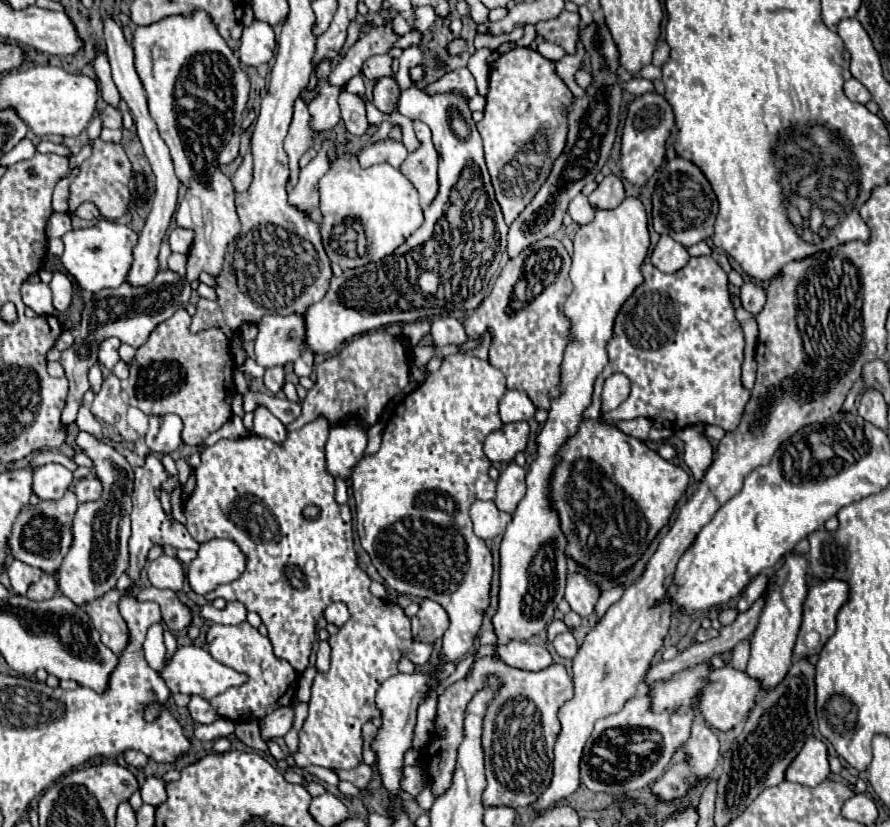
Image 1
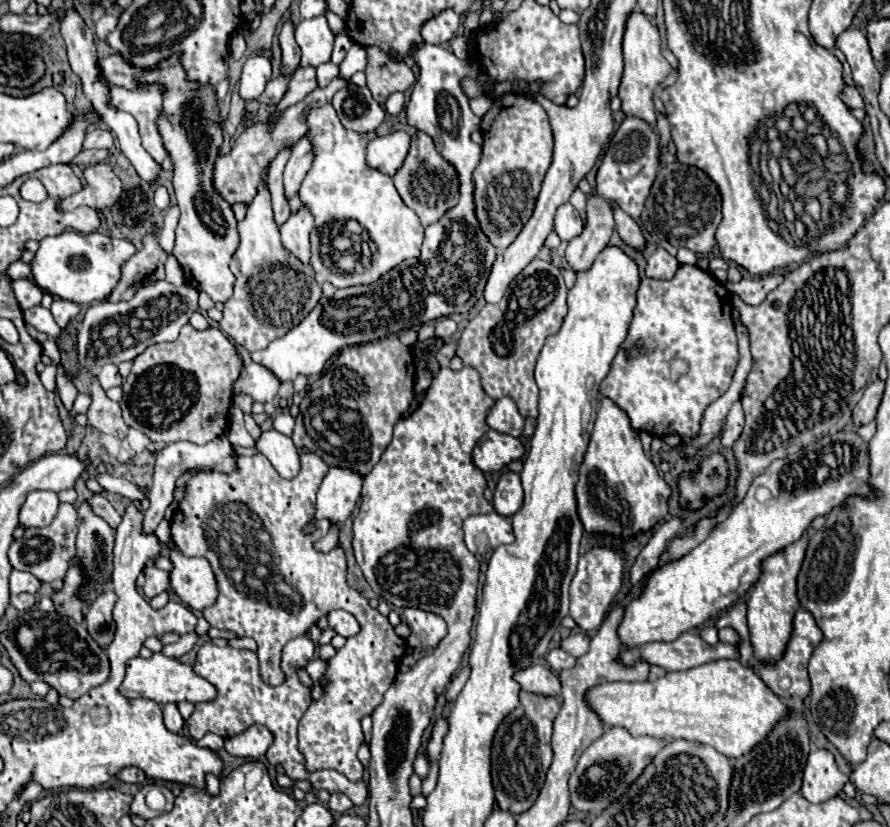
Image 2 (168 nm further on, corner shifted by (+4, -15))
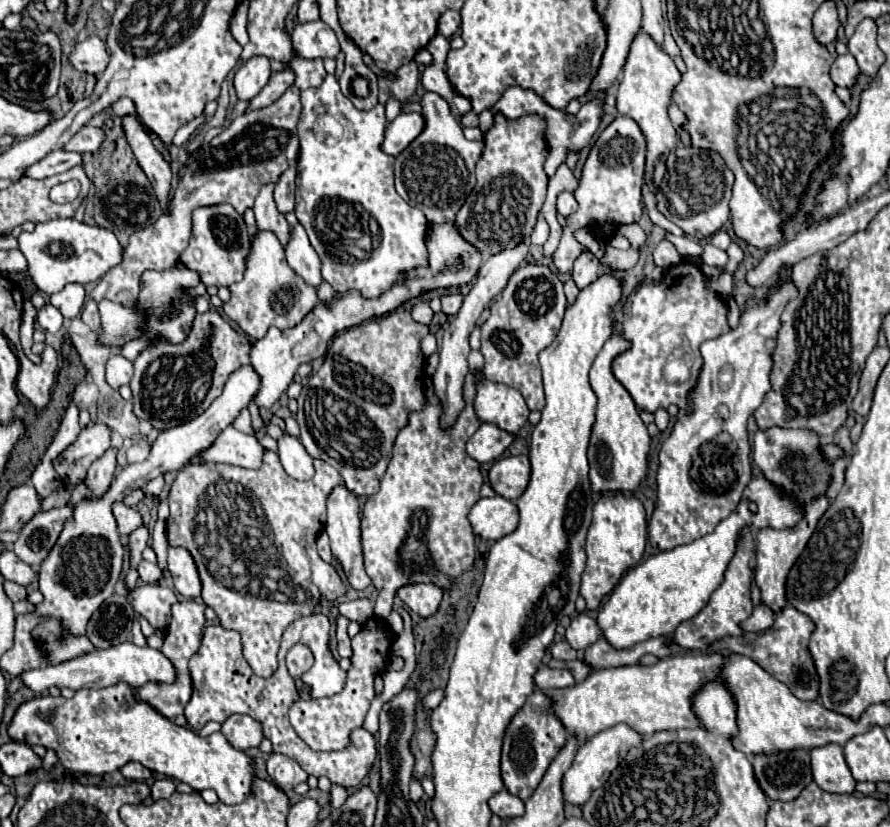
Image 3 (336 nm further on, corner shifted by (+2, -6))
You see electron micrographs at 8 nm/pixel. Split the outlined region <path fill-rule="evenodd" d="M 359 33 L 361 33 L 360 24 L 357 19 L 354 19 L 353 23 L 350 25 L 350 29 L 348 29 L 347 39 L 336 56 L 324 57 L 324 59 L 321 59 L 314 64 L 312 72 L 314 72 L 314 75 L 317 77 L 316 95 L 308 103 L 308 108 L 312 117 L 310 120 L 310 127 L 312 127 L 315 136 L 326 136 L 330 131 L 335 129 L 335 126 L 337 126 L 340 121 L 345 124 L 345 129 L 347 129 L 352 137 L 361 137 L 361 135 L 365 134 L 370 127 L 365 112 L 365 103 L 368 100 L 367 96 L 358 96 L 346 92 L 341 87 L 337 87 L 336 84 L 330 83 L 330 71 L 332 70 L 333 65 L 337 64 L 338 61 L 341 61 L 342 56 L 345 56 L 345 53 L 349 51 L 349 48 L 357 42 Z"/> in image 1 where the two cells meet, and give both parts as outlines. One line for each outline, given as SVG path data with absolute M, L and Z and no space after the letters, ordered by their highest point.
M354 19L348 29L347 39L336 56L324 57L314 64L312 72L317 77L316 95L308 103L308 108L312 117L310 127L312 127L315 136L326 136L341 121L338 96L341 95L342 88L330 83L330 71L333 65L341 61L342 56L345 56L349 48L357 42L359 33L361 33L360 24L357 19Z
M342 89L338 96L338 107L340 107L341 121L345 124L345 129L352 137L361 137L367 132L370 124L367 122L366 101L367 96L361 96L346 92Z

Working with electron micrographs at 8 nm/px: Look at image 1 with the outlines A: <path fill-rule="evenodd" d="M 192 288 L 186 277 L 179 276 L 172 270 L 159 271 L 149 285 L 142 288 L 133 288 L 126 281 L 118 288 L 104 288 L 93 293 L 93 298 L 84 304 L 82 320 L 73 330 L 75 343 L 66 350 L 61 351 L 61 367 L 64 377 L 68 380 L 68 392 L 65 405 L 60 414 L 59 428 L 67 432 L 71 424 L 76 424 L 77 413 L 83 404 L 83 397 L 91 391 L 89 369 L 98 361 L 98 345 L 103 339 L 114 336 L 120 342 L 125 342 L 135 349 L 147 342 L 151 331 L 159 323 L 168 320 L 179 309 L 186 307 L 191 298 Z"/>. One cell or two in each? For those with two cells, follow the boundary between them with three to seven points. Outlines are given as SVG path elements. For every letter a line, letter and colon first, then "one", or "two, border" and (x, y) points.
A: one

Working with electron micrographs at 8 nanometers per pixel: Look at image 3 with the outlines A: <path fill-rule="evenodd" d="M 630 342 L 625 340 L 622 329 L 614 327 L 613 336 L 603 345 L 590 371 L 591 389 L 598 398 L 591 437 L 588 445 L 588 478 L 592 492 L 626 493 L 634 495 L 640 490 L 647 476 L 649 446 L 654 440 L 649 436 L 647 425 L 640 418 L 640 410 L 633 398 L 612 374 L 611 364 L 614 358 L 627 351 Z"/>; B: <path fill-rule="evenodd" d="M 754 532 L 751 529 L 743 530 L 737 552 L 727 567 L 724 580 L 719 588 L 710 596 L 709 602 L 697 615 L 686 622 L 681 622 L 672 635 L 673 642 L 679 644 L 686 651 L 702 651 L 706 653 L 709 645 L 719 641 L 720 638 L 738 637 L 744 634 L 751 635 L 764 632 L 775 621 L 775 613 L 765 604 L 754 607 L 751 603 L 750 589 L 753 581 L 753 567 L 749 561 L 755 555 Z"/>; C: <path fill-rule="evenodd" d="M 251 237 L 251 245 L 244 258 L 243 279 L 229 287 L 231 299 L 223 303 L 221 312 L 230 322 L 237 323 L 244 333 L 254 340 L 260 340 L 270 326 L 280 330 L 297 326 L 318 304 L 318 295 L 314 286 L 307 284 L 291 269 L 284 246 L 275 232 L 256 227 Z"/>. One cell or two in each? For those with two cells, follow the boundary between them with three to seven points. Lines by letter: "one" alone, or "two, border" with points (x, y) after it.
A: one
B: two, border (754, 607), (750, 614), (739, 624), (744, 633)
C: one

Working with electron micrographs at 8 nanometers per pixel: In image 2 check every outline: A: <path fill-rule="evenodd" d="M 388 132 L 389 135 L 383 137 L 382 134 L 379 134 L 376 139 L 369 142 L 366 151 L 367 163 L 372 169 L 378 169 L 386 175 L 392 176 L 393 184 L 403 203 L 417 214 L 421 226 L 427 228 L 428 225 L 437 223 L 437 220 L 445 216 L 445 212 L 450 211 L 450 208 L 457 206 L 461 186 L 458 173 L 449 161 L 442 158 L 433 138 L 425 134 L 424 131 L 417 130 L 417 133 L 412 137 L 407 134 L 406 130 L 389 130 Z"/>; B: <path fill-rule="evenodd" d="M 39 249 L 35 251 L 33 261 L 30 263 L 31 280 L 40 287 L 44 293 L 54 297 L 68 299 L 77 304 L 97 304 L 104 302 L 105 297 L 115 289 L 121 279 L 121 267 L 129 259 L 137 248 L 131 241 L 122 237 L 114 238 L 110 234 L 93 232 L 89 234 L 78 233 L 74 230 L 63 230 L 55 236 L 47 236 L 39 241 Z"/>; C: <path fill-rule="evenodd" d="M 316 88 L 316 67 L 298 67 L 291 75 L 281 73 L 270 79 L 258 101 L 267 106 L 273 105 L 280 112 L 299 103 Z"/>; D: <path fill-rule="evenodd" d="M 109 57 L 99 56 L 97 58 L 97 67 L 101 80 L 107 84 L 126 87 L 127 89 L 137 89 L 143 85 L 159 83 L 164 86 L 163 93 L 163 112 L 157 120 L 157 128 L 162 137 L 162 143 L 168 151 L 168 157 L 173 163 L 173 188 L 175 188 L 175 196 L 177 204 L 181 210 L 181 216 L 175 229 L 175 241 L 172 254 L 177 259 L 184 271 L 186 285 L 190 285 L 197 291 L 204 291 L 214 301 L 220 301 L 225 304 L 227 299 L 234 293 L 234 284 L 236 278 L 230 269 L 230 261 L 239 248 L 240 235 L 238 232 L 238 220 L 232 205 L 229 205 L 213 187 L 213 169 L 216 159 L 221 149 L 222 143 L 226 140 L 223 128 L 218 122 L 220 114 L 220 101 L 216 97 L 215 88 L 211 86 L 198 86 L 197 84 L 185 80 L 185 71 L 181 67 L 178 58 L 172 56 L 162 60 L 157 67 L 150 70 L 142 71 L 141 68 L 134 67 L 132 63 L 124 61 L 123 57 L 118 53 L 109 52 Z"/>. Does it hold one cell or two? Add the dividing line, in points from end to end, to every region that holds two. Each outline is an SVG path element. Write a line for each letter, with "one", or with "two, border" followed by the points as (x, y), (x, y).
A: two, border (411, 137), (404, 160), (400, 167), (391, 175)
B: one
C: two, border (289, 75), (288, 83), (282, 96), (273, 105)
D: one

